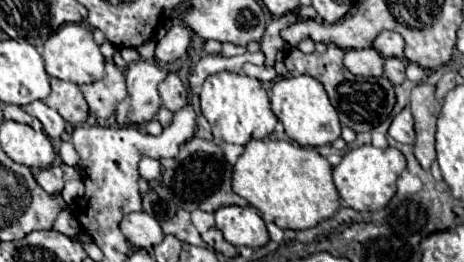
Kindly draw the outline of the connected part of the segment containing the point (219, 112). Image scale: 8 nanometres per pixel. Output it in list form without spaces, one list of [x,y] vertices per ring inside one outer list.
[[[220,72],[208,76],[208,80],[204,80],[200,90],[200,104],[202,104],[202,114],[212,126],[214,140],[230,144],[246,144],[248,140],[254,138],[266,138],[274,132],[274,126],[278,122],[270,108],[266,90],[256,78],[250,78],[246,74]]]

